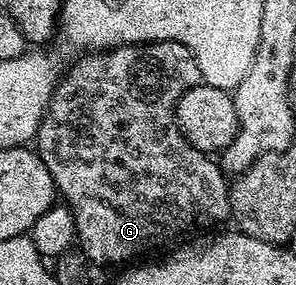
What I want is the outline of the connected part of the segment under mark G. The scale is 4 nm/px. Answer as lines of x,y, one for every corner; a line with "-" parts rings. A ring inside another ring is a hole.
145,41
142,45
118,45
115,49
90,51
79,57
82,58
67,73
65,70
64,76
54,89
52,99
38,128
36,152
41,157
44,167
48,167
52,175
57,196
74,217
76,241
90,265
122,267
145,258
142,256
152,252
153,249
162,249
165,245
173,246
181,242
185,238
182,237
185,233
197,234
199,231
210,231
218,227
213,225
220,224
224,219
227,220
230,217
230,186
227,174
211,154
200,152
196,147
192,147
192,143
188,143
188,139
184,139
174,118
174,108
178,106
178,100
184,95
184,91
196,87
202,81
202,72
192,51
188,51
184,43
175,41

